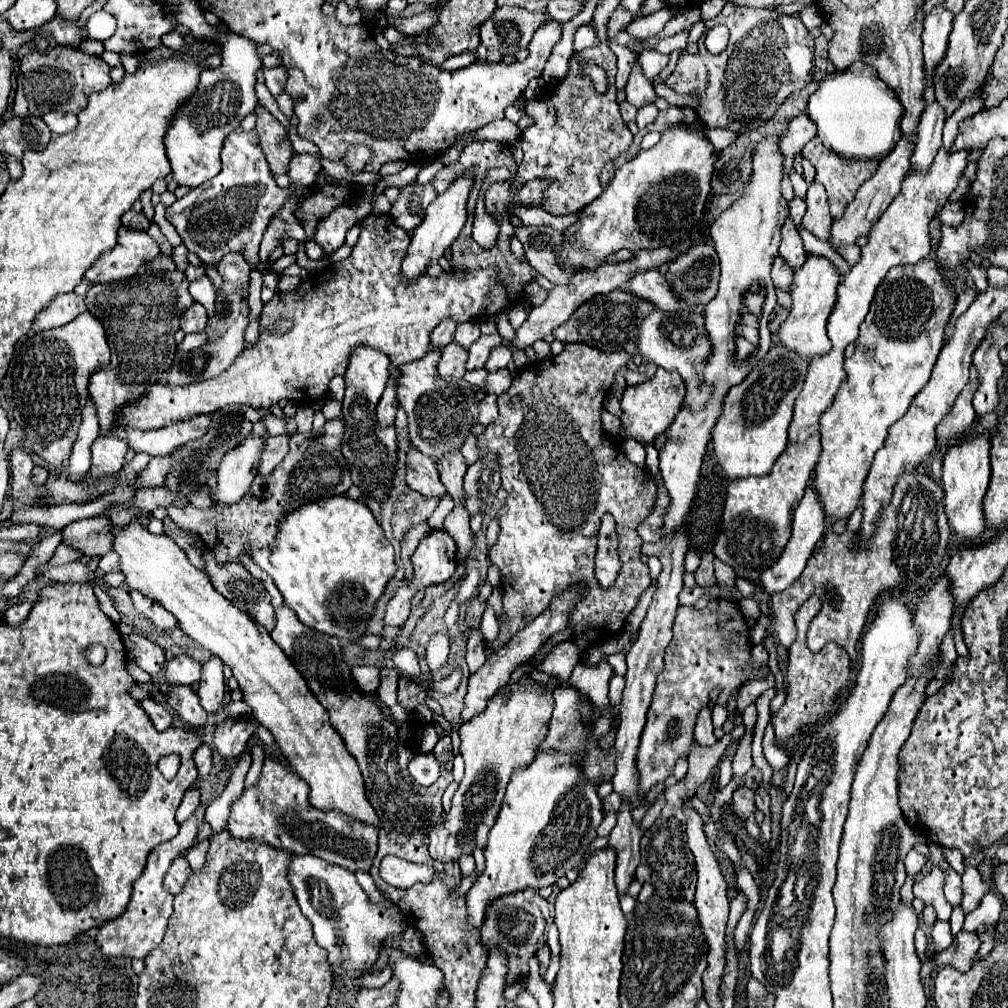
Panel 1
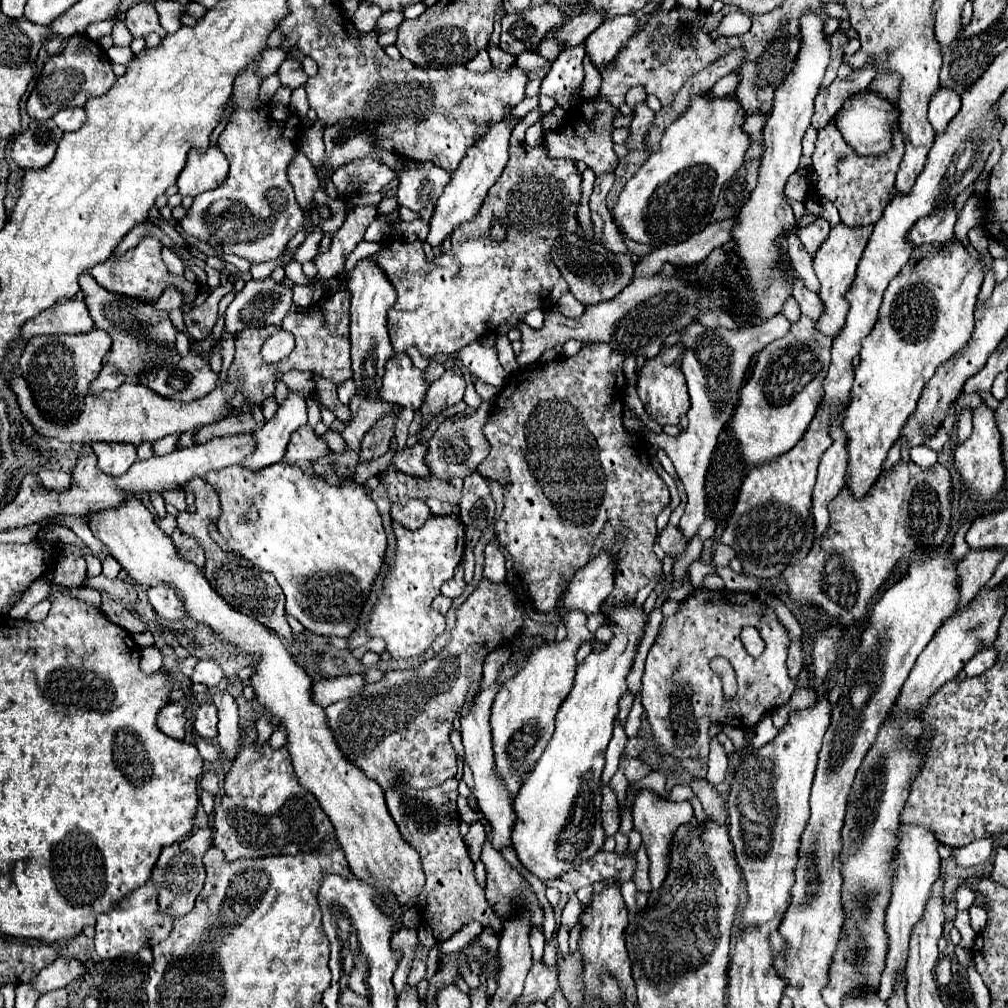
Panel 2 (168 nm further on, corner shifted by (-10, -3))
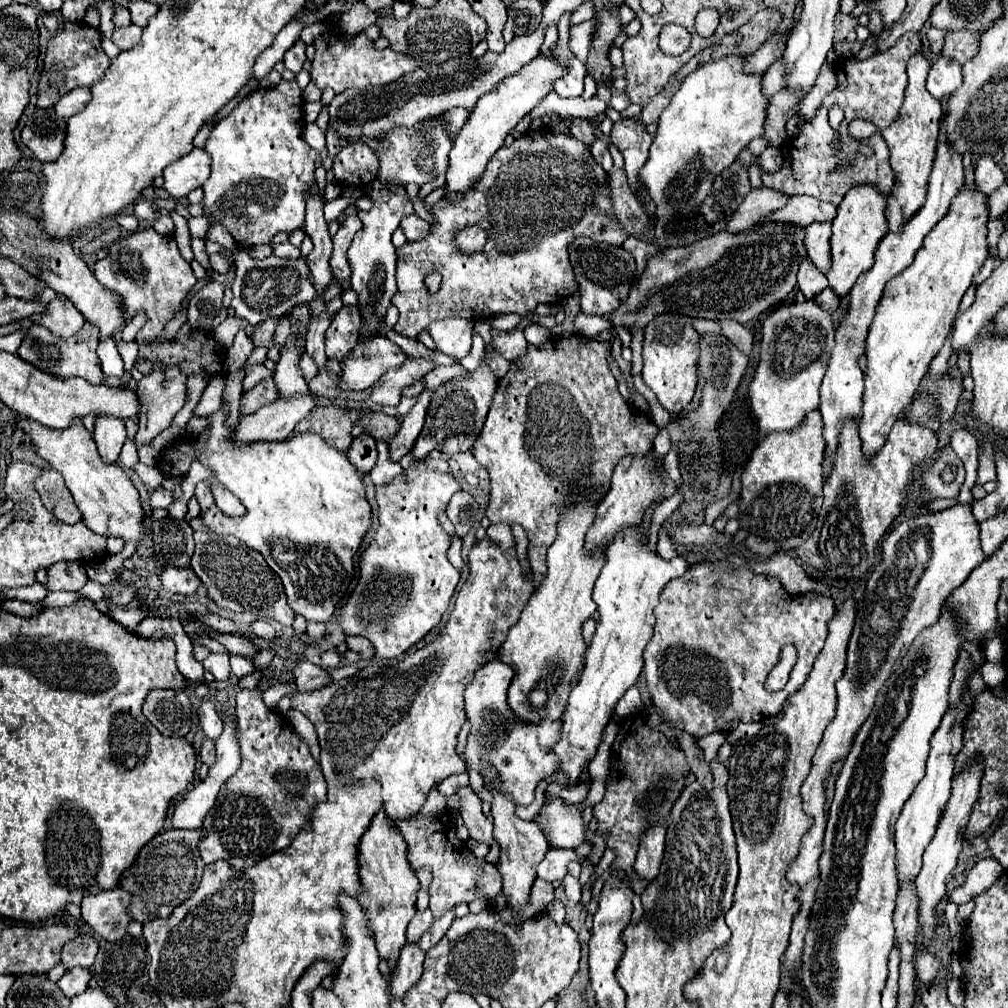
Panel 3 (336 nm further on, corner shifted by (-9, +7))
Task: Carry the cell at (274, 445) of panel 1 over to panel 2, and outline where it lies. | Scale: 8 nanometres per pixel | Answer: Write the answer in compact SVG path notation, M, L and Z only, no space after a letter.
M306 423L298 431L292 433L284 461L290 465L300 465L304 461L314 461L326 455L330 447L326 447L326 441L314 433L314 429Z

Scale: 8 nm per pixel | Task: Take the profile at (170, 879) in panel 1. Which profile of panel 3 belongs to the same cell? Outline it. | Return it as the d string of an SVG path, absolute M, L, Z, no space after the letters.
M171 829L153 837L139 853L137 861L131 869L127 869L121 877L119 887L129 889L133 893L133 905L129 913L133 913L135 921L151 921L159 917L169 917L177 905L181 905L193 891L197 891L201 883L201 875L205 863L199 857L199 841L207 833L201 829Z

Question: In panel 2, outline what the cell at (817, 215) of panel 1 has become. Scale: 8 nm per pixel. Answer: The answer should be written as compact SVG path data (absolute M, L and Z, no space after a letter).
M818 219L816 223L800 229L800 231L798 231L798 237L800 237L804 249L806 249L810 255L814 255L814 251L818 251L818 247L820 247L820 245L824 243L824 239L828 237L828 231L830 231L828 221Z

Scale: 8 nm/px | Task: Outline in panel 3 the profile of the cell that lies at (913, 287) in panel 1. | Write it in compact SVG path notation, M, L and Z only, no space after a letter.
M967 187L953 199L949 213L925 235L921 249L915 253L915 261L903 269L897 277L889 279L883 291L883 297L877 305L877 313L869 327L867 335L867 371L865 371L865 391L863 391L863 417L859 421L859 437L863 443L863 455L869 461L881 445L885 445L887 435L895 421L903 415L905 407L913 401L913 395L919 391L921 379L929 371L929 363L943 347L947 335L953 329L953 323L959 315L959 305L973 283L973 277L981 271L989 251L987 251L987 195L981 191L969 191Z

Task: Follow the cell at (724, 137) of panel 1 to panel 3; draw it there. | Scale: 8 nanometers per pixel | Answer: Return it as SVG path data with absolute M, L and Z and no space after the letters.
M777 59L765 73L763 73L763 95L773 97L777 91L781 91L781 81L783 81L783 71L781 69L781 59Z

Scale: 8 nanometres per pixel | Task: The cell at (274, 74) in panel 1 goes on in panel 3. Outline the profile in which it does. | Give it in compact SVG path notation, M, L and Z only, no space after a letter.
M297 41L287 53L285 53L285 69L293 71L293 73L299 73L303 63L305 63L305 43L303 41Z

